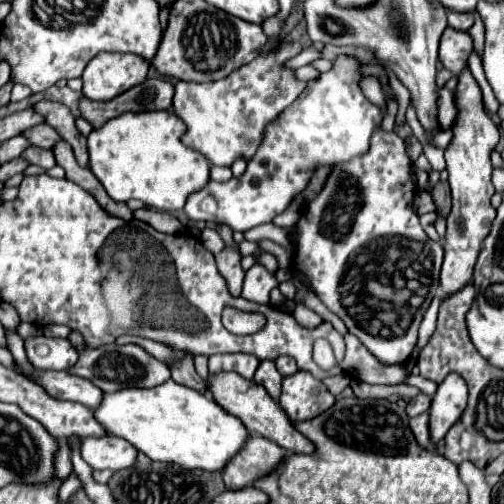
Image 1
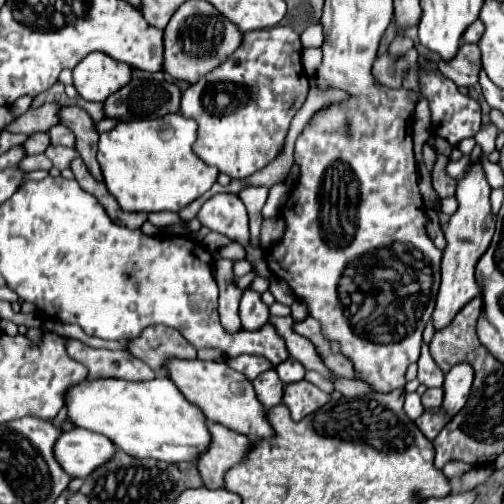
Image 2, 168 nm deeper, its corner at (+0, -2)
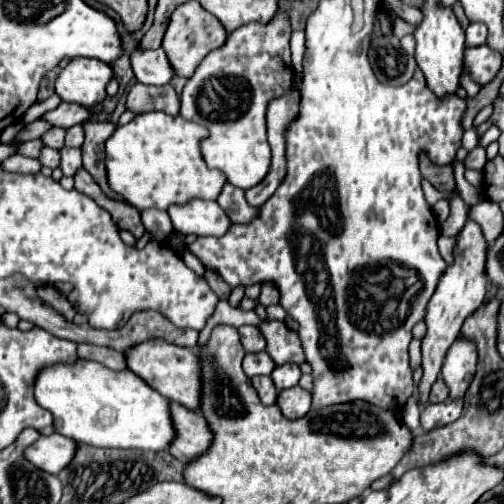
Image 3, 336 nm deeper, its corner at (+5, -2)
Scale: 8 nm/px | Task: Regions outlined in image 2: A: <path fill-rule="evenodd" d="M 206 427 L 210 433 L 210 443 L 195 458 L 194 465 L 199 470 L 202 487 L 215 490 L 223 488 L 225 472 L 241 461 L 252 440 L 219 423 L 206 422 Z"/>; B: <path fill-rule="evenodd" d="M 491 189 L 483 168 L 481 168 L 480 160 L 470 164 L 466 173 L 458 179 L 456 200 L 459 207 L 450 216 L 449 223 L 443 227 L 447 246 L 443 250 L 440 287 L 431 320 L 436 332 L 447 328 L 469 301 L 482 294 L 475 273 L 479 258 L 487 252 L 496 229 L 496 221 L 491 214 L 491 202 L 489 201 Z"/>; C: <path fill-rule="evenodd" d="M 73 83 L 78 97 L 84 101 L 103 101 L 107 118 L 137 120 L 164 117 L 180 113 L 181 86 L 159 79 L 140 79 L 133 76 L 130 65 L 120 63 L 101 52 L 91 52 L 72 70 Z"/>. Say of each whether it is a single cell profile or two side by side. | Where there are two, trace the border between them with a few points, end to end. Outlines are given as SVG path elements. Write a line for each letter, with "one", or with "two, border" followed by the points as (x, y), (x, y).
A: one
B: one
C: two, border (133, 76), (126, 84), (112, 92), (103, 101)

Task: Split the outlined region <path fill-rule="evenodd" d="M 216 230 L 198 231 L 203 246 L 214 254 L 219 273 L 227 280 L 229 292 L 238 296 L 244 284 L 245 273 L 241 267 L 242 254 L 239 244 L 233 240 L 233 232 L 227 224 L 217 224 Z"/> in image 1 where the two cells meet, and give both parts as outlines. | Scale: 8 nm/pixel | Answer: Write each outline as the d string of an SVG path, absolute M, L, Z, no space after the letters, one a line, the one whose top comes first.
M217 224L216 227L216 233L221 236L221 240L224 242L222 251L214 255L216 264L219 273L227 280L229 292L234 296L238 296L241 294L246 273L241 267L242 254L239 252L239 244L233 240L234 231L227 224Z
M205 228L202 231L198 231L198 234L203 246L214 255L219 254L224 248L224 242L221 240L221 236L216 233L216 230Z

